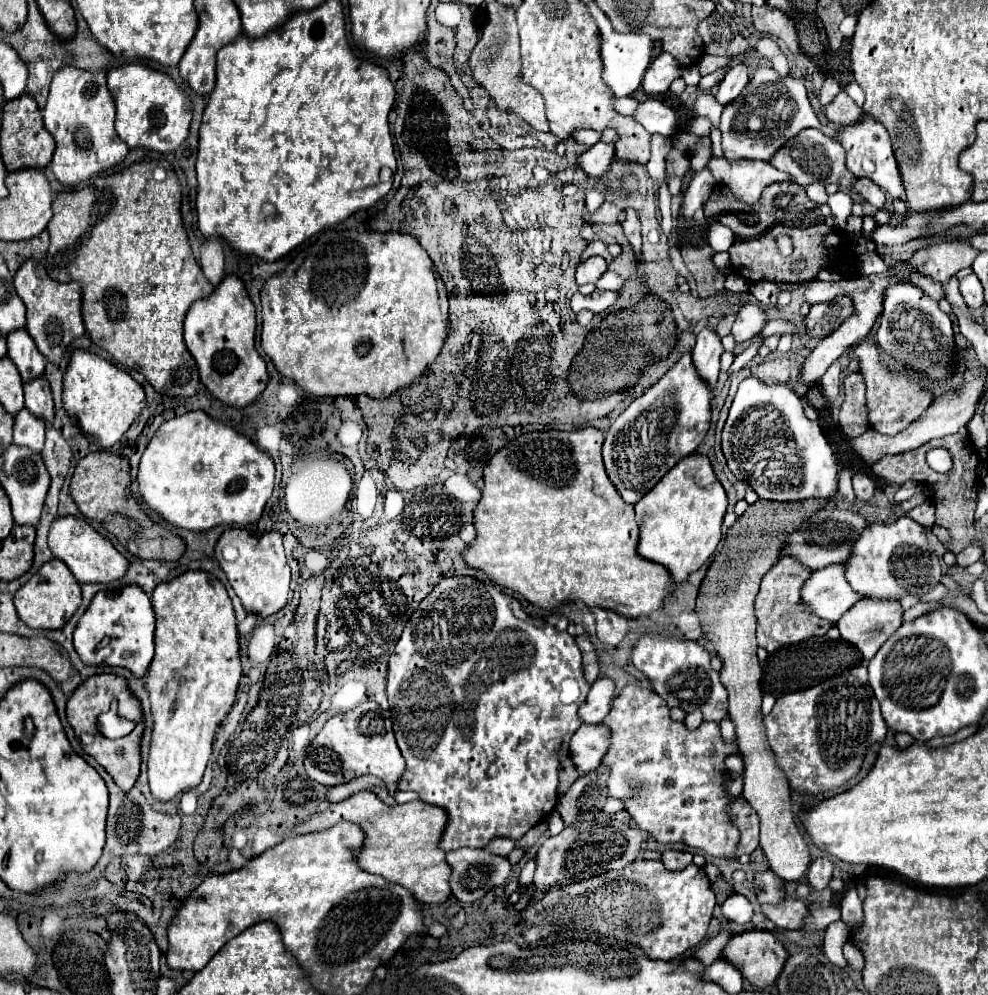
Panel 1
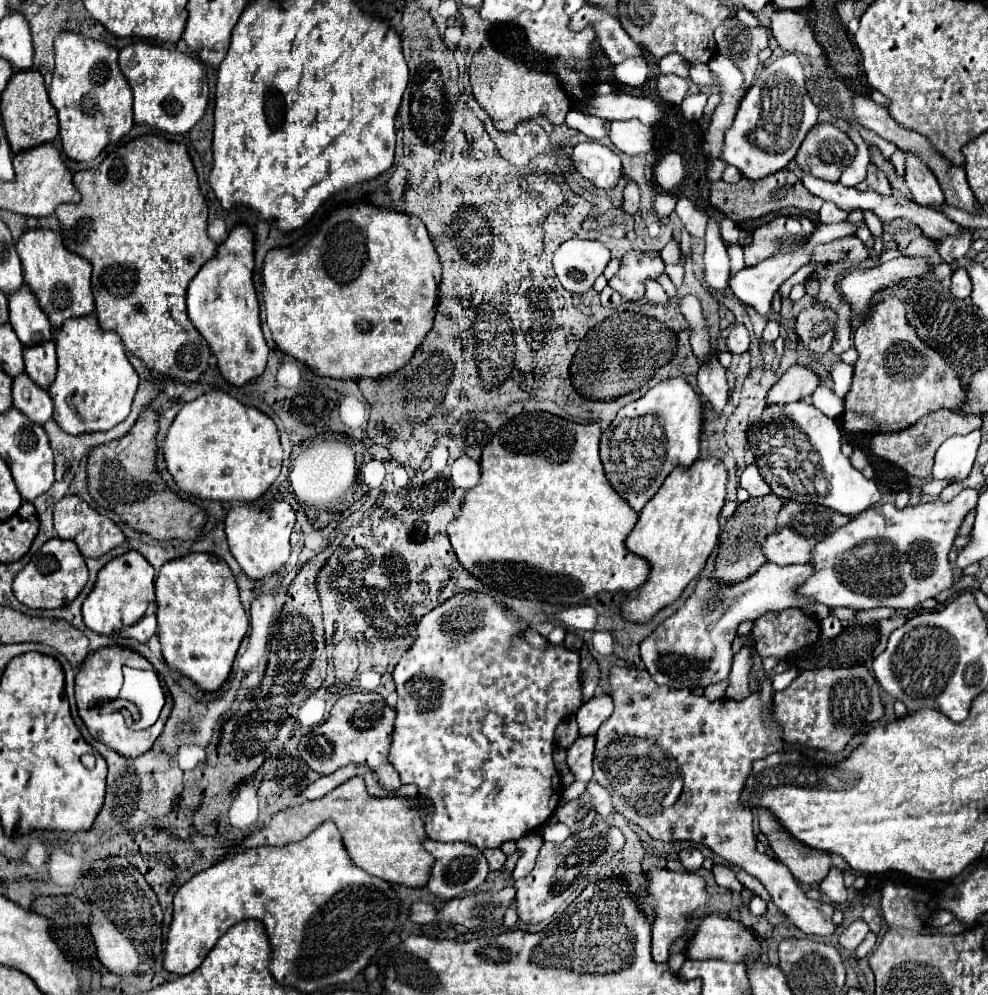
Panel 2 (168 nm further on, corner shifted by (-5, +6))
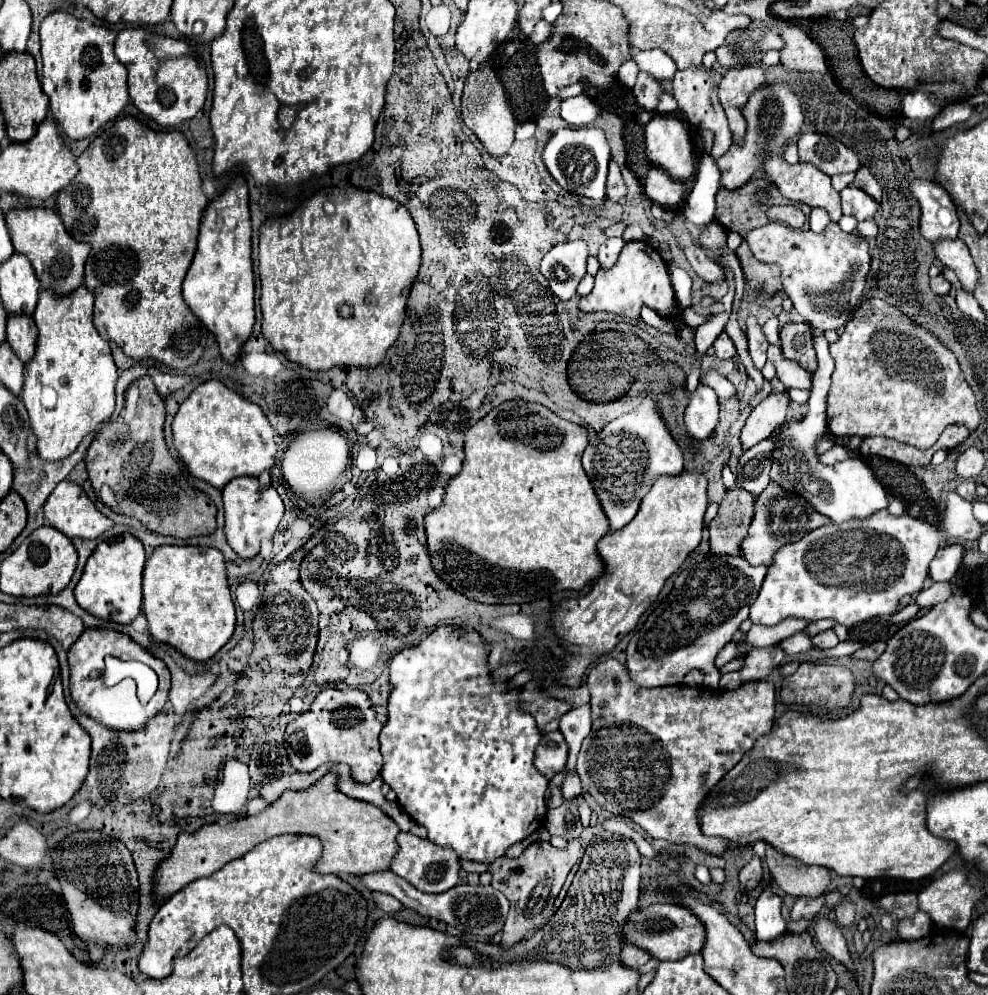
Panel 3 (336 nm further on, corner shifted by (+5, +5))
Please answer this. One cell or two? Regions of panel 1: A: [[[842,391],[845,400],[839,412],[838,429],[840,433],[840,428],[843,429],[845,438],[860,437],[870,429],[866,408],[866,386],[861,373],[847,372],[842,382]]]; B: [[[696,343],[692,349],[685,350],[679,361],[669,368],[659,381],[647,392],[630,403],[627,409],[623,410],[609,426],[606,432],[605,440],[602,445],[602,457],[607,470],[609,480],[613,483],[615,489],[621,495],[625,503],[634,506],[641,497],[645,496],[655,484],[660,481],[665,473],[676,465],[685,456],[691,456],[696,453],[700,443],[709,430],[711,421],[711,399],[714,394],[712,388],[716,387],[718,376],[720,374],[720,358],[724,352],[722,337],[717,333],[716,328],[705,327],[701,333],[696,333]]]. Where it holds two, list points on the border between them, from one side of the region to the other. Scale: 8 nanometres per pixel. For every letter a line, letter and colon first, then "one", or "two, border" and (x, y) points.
A: one
B: two, border (692, 349), (691, 355), (694, 368), (711, 388)

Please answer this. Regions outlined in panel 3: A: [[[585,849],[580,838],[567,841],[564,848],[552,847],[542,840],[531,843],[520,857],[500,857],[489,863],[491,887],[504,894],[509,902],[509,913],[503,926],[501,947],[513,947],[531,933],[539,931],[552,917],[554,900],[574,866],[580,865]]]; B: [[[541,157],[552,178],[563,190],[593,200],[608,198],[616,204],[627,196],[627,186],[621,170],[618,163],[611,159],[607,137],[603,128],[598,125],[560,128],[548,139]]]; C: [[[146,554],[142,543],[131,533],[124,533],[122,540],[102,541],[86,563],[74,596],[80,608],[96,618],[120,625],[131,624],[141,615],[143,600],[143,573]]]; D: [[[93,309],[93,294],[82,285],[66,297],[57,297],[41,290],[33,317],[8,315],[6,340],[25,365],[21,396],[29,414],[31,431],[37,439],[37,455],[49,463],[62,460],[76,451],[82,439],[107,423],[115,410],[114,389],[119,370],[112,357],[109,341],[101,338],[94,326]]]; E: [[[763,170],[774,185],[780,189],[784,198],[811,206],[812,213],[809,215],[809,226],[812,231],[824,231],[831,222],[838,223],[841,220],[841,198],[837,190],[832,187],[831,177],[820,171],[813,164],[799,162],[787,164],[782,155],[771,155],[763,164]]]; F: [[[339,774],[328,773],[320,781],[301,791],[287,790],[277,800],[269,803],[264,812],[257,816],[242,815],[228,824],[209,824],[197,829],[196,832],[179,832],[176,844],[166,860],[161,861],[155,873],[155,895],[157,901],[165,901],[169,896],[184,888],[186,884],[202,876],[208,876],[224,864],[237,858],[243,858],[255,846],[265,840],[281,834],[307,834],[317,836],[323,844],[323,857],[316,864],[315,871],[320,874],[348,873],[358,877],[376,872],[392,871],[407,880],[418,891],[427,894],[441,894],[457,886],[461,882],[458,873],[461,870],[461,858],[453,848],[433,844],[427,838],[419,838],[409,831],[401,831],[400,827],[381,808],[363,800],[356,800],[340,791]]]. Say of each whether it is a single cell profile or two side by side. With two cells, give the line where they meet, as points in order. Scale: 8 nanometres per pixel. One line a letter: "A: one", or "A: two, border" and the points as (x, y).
A: one
B: two, border (611, 159), (608, 162), (606, 176), (605, 188), (607, 197)
C: one
D: two, border (33, 317), (33, 322), (38, 332), (35, 354), (25, 365)
E: two, border (812, 209), (815, 206), (822, 207), (832, 221)
F: two, border (401, 831), (395, 837), (399, 850), (389, 865), (390, 870)

